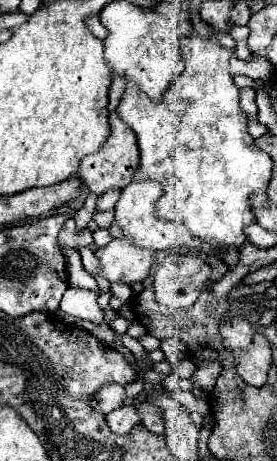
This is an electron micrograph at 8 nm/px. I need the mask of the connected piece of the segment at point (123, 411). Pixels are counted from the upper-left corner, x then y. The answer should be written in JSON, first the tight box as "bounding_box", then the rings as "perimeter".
{"bounding_box":[107,406,141,434],"perimeter":[[[121,406],[117,410],[113,410],[111,414],[107,414],[107,424],[115,434],[127,434],[133,426],[141,424],[141,418],[137,414],[135,406]]]}

